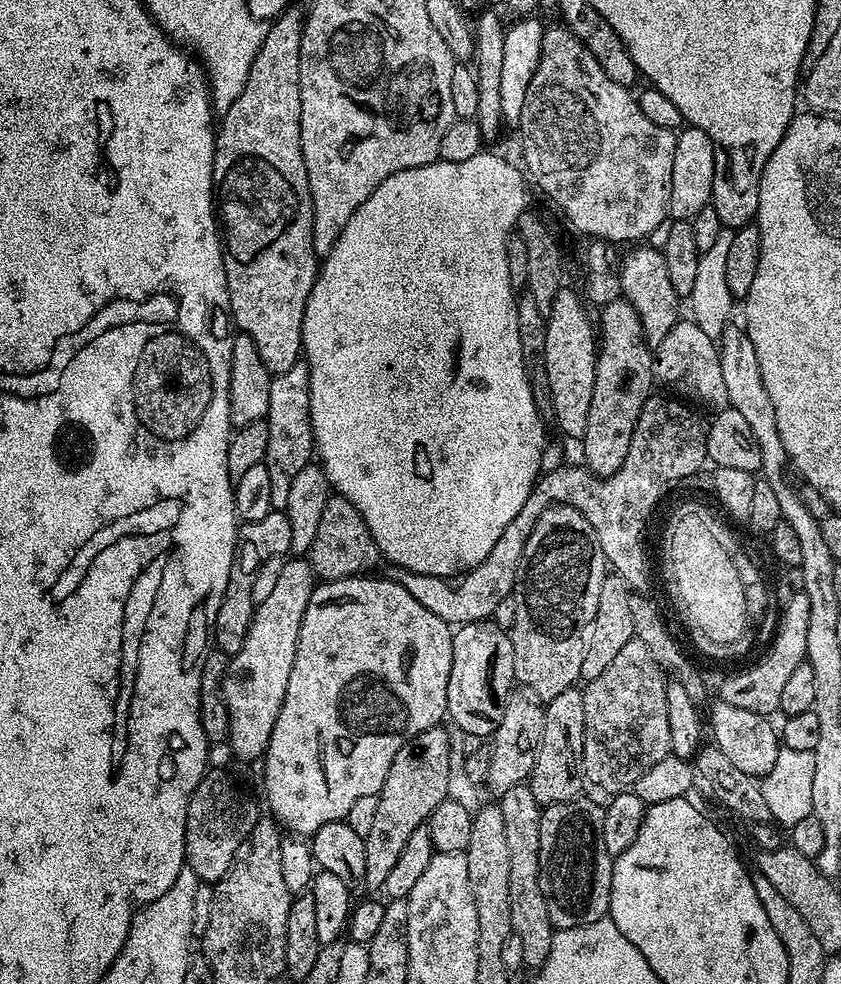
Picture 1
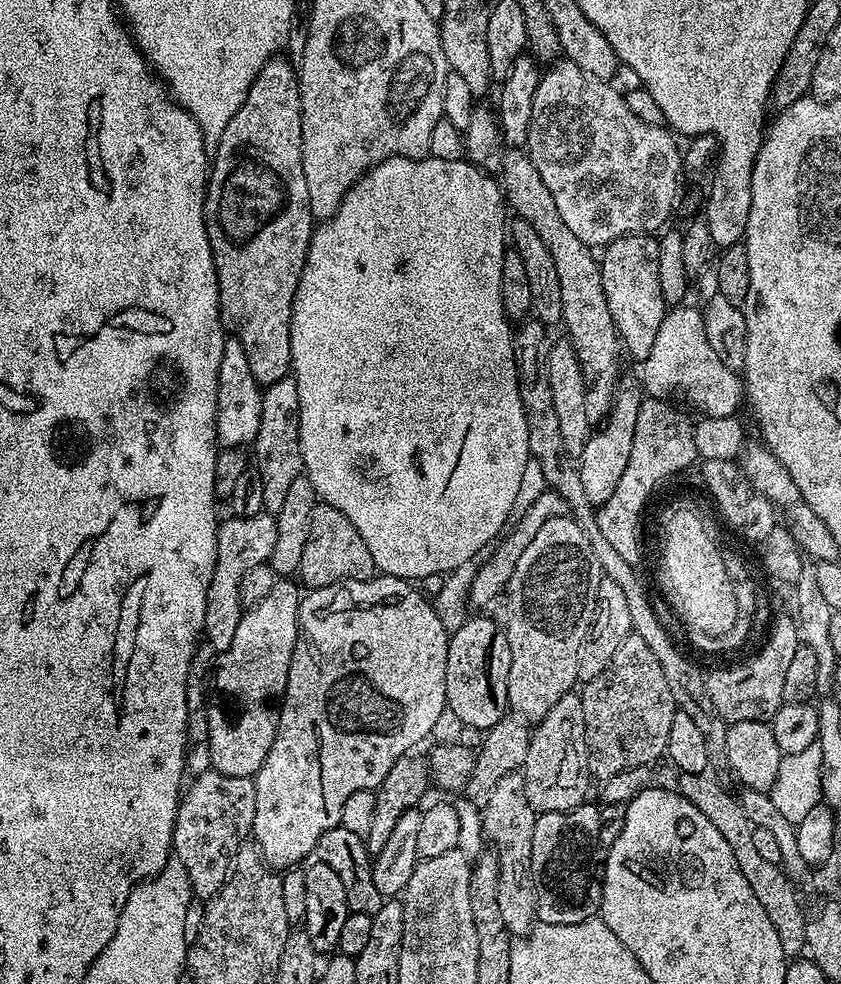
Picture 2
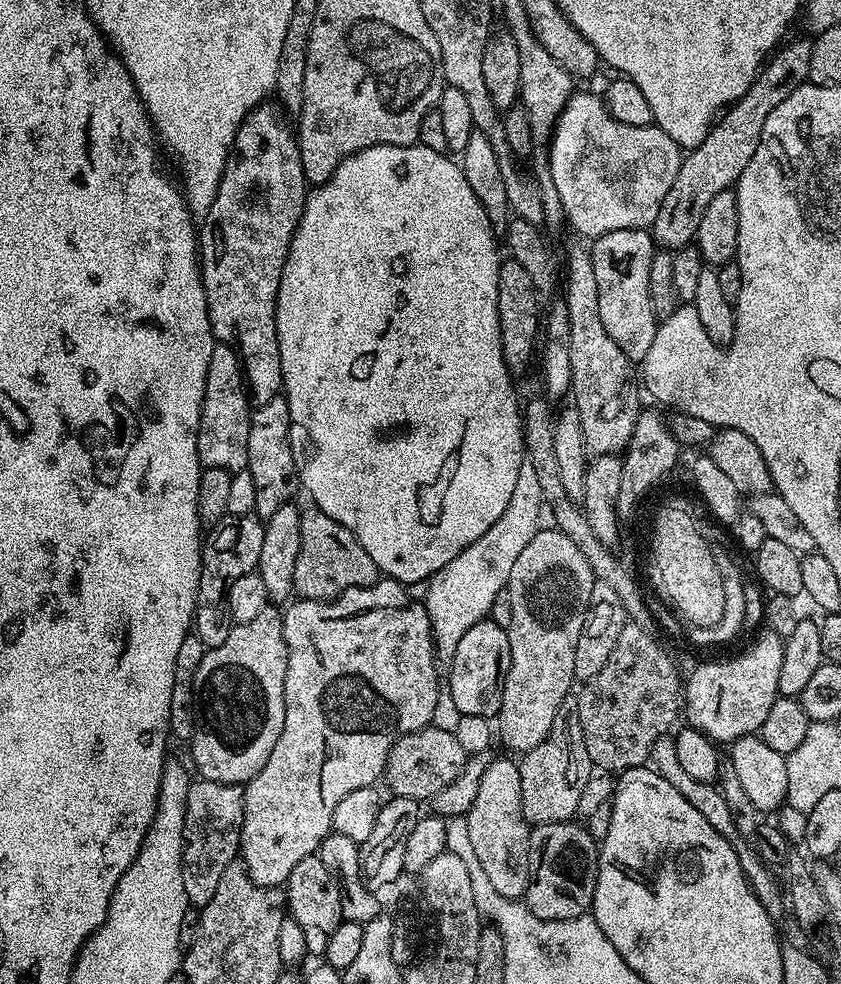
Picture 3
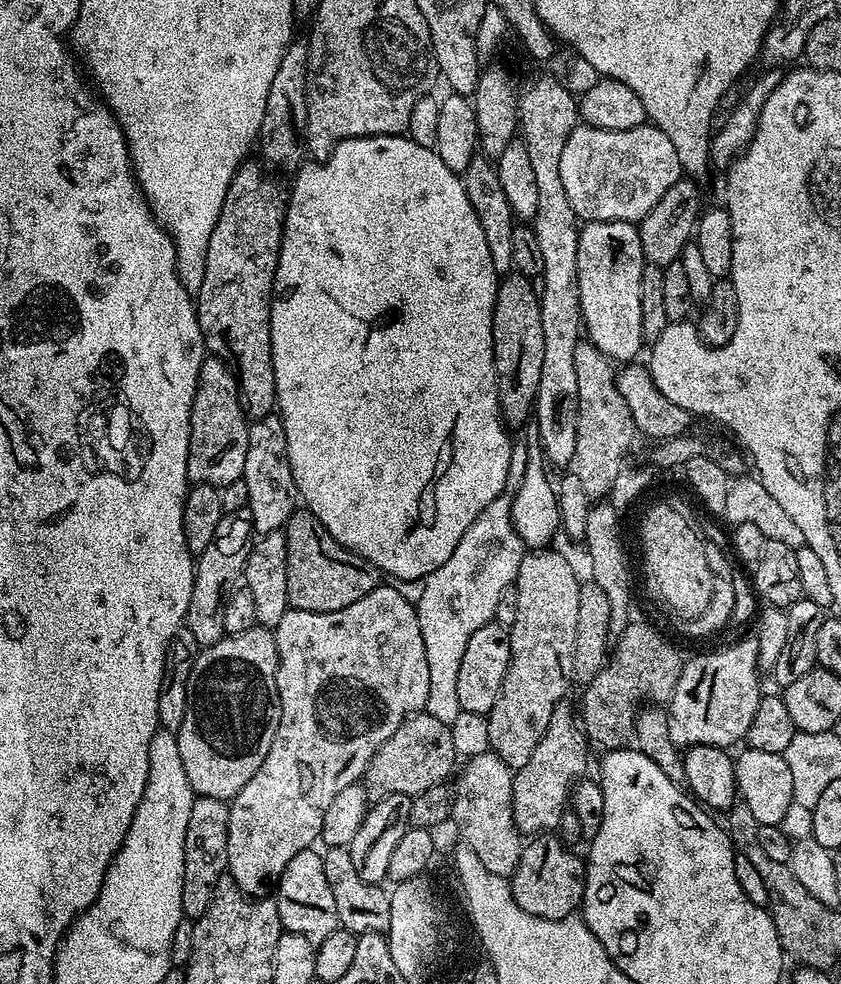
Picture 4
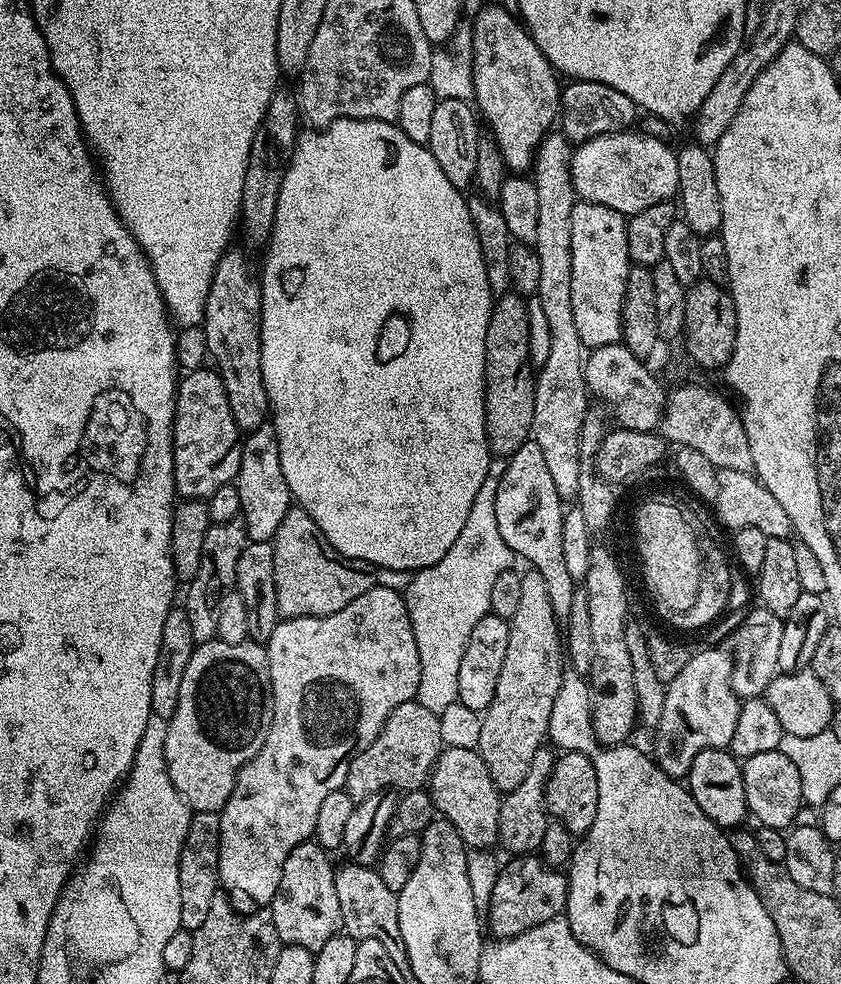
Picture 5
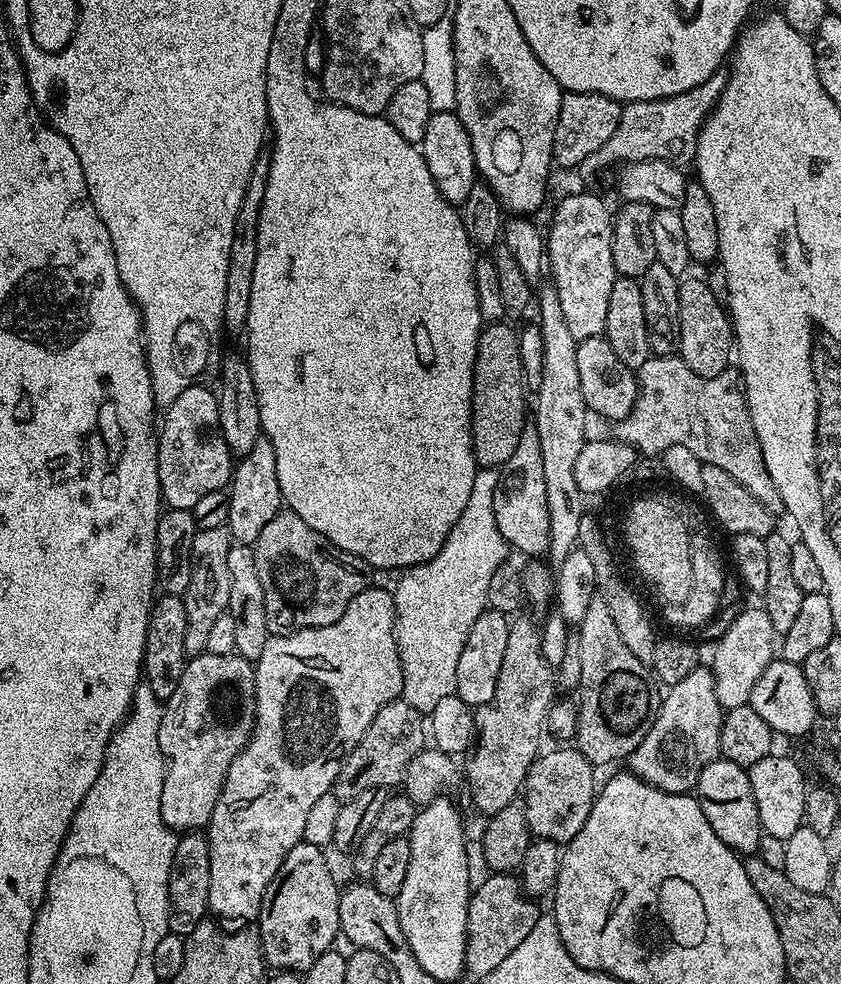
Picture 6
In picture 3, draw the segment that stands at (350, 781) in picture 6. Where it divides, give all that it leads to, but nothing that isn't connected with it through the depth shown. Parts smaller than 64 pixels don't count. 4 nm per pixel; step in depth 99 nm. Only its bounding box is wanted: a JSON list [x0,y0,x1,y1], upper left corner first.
[382,726,469,802]

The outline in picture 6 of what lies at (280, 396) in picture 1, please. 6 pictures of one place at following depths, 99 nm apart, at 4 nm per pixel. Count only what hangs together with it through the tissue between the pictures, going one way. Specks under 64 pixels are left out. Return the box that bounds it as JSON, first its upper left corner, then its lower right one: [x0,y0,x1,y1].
[227,438,284,545]

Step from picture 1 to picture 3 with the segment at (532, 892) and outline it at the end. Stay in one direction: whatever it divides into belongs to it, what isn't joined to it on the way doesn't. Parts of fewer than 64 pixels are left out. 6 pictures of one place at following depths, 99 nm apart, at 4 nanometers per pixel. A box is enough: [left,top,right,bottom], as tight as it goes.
[467,759,530,900]

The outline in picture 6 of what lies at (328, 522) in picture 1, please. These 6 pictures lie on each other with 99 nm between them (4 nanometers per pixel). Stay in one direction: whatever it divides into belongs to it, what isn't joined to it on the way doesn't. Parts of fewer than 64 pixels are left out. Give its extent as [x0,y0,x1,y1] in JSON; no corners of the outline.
[252,510,373,636]

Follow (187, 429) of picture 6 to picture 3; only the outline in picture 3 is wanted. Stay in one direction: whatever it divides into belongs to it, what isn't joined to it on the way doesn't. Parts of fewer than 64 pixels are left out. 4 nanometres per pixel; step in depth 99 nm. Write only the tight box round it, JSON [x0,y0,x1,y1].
[198,342,253,473]

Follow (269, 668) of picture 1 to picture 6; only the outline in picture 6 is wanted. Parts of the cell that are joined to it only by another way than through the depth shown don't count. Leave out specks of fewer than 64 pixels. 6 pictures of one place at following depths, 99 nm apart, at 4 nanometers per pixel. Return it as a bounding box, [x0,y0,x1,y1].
[158,651,256,834]

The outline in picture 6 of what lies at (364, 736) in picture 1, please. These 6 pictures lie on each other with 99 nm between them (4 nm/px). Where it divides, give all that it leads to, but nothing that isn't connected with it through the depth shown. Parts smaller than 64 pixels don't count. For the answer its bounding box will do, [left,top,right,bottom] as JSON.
[206,586,404,921]

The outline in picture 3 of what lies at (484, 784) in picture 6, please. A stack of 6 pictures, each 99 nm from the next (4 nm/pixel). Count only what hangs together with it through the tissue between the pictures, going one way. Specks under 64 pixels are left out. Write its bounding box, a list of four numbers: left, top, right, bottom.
[498,530,593,754]

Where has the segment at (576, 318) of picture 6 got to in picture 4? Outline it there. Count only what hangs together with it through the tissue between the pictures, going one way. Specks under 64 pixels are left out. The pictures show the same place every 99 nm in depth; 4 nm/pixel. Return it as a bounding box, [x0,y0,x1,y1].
[578,220,646,362]

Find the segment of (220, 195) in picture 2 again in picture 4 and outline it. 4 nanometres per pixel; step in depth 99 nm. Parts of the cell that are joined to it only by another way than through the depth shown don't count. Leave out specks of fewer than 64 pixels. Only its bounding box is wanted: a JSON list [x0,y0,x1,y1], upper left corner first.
[194,162,286,421]

